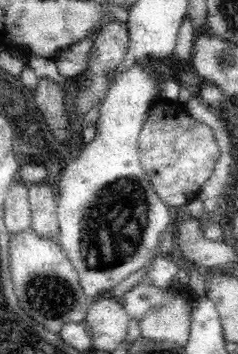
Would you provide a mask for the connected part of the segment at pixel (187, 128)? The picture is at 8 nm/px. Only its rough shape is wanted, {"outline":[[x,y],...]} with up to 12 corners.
{"outline":[[152,105],[140,161],[170,209],[214,173],[214,129],[186,105]]}

